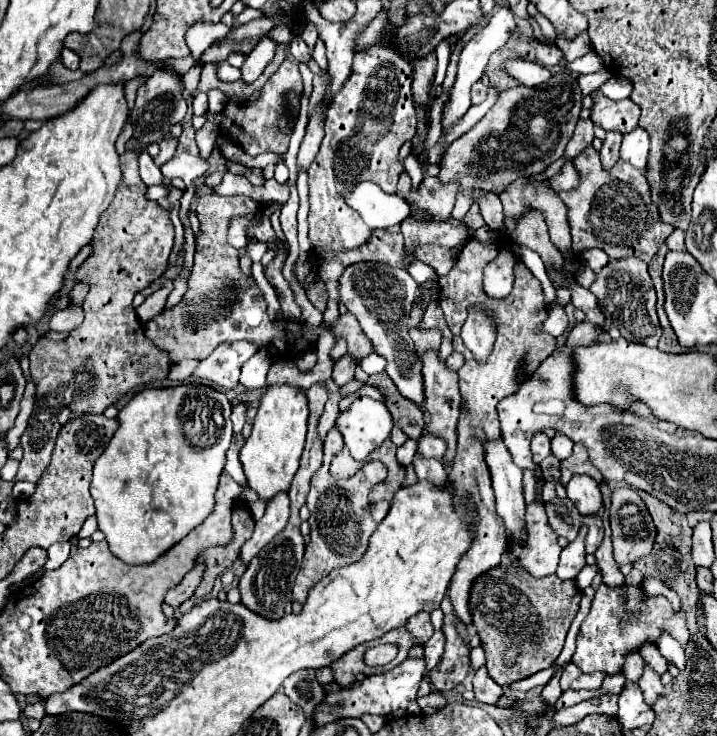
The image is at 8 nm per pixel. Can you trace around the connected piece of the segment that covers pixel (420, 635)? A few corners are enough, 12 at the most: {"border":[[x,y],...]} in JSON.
{"border":[[428,612],[416,614],[406,628],[420,644],[434,634]]}

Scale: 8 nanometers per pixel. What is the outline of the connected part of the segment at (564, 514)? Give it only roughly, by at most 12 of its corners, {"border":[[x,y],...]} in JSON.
{"border":[[568,498],[548,502],[546,514],[558,536],[582,538],[596,552],[604,538],[598,516],[582,518]]}

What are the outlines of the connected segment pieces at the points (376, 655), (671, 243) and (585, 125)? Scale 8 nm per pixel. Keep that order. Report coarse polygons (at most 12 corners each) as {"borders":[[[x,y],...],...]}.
{"borders":[[[394,644],[366,650],[366,666],[384,666],[396,658]],[[676,230],[666,238],[668,250],[684,250],[684,232]],[[588,118],[576,124],[566,162],[572,162],[594,140],[594,126]]]}

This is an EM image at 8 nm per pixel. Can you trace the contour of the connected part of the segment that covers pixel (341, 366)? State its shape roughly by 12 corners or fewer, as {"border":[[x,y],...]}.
{"border":[[348,354],[334,364],[332,380],[344,386],[354,380],[352,362]]}

